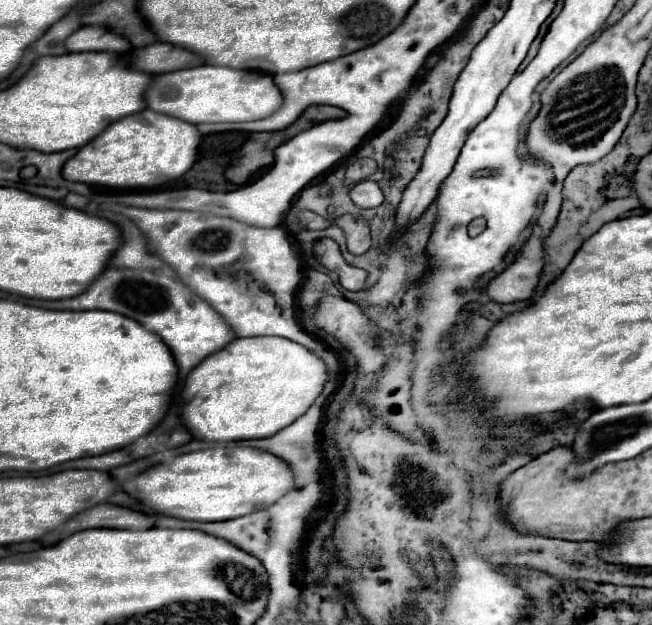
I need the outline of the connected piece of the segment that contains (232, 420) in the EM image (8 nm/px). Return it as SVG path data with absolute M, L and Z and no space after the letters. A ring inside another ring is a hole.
M277 336L235 338L225 348L207 356L197 368L187 374L181 390L181 420L189 434L197 440L237 442L269 438L297 420L297 416L307 412L307 408L321 394L325 376L327 372L323 360L317 360L317 356L313 356L307 348L301 348L301 344Z

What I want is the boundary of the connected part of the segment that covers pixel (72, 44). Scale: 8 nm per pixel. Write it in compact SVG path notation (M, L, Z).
M85 26L75 30L67 40L65 48L69 52L117 52L125 54L131 50L131 44L123 38L117 36L115 32L97 28L97 26Z

